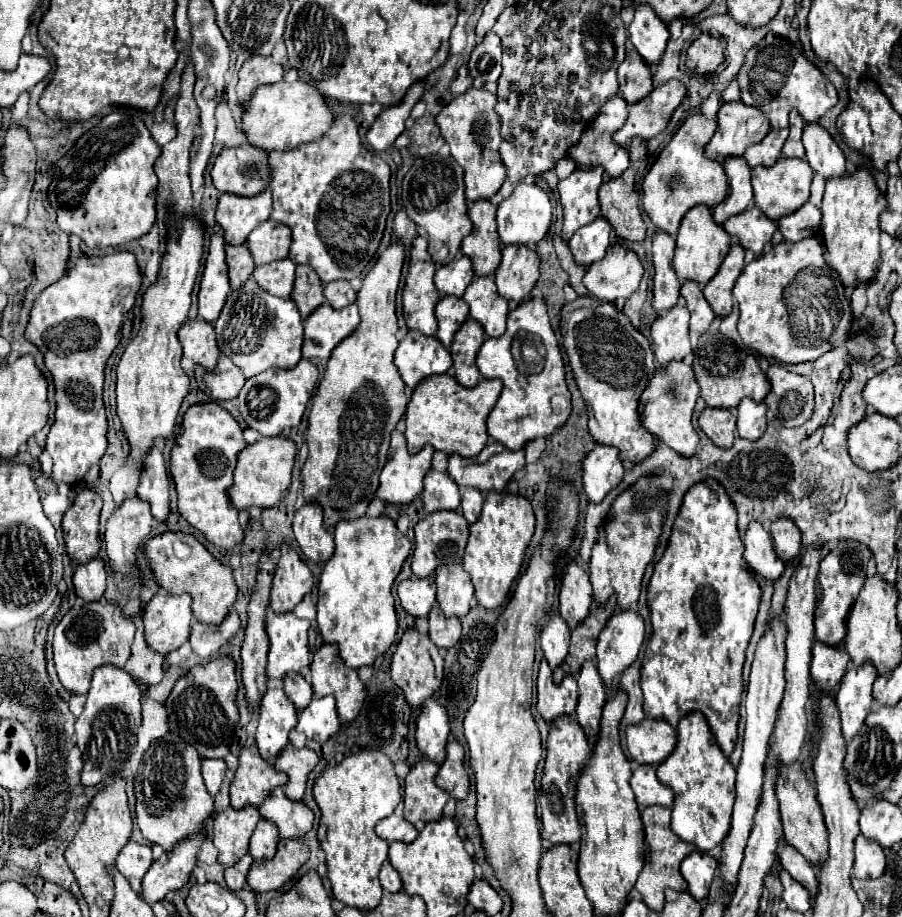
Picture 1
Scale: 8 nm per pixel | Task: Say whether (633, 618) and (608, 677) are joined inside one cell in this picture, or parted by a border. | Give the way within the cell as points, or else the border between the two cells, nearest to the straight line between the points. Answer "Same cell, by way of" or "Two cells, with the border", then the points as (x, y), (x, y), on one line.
Same cell, by way of (618, 664)

